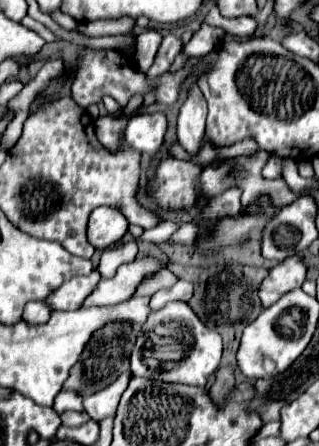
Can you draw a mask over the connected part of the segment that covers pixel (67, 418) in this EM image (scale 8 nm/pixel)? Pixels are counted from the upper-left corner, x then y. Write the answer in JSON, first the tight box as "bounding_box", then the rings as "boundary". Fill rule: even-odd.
{"bounding_box":[61,411,91,427],"boundary":[[[65,411],[65,413],[61,413],[63,425],[69,425],[69,427],[77,427],[77,425],[89,421],[89,419],[91,417],[87,413],[77,413],[77,411]]]}

